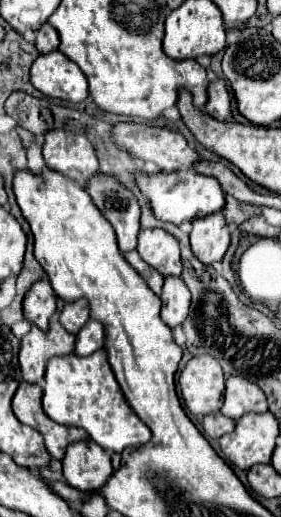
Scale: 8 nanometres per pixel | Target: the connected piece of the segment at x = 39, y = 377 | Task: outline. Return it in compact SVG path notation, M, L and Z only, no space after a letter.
M57 314L51 318L49 332L43 332L33 324L31 330L21 338L19 366L23 372L23 380L29 384L43 382L47 360L71 354L73 348L75 348L75 336L67 334L59 326Z

